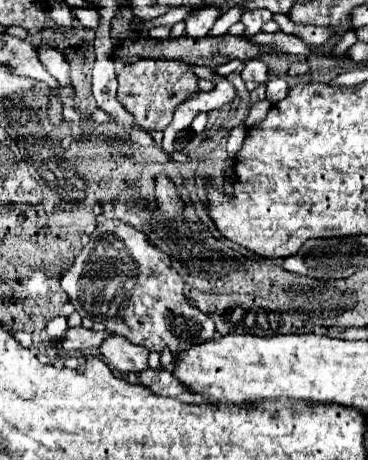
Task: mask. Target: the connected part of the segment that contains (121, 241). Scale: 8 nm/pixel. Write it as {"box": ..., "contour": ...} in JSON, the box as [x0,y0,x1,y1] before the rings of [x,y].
{"box":[61,223,215,355],"contour":[[[115,223],[107,233],[91,233],[83,251],[61,277],[61,287],[69,295],[69,301],[75,305],[75,311],[81,317],[99,321],[105,325],[107,331],[123,335],[131,343],[143,345],[149,351],[161,353],[163,349],[169,349],[173,355],[179,355],[191,345],[201,345],[215,337],[213,319],[187,303],[187,297],[183,295],[183,285],[185,281],[171,265],[169,255],[153,245],[145,233],[127,223]]]}

